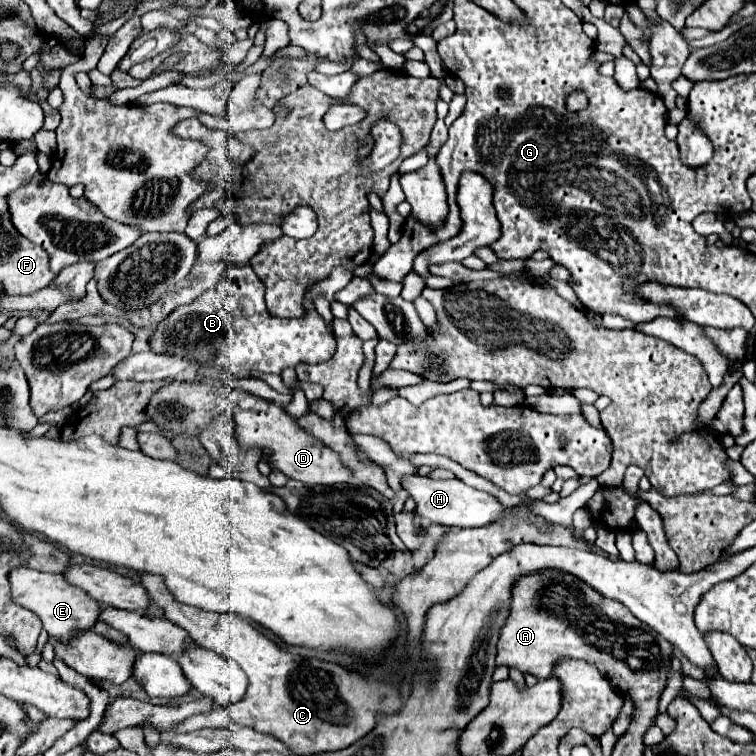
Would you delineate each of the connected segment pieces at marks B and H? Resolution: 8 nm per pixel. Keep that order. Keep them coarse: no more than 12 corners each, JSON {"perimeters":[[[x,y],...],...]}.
{"perimeters":[[[252,267],[156,325],[150,351],[234,377],[328,361],[336,339],[266,311]],[[402,477],[416,513],[444,527],[482,527],[504,507],[460,479]]]}

